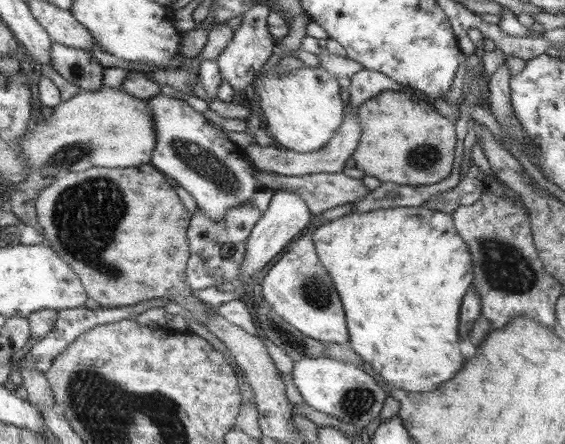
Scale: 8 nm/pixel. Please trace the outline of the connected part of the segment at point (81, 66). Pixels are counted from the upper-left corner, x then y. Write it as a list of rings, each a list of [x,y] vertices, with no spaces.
[[[51,41],[51,67],[85,91],[99,91],[104,67],[90,52]]]

